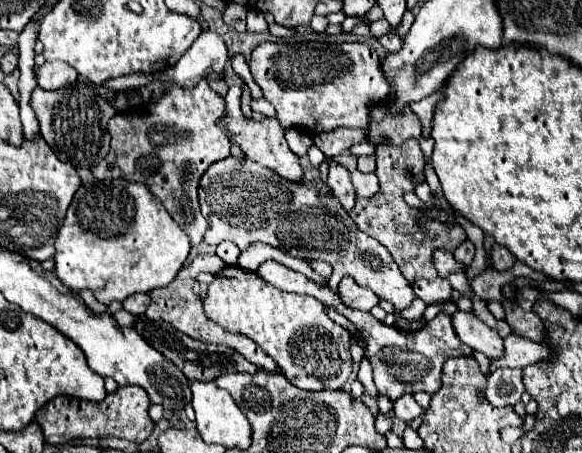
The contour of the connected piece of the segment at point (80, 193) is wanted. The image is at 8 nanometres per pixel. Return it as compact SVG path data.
M95 180L81 184L67 210L63 226L55 240L55 272L59 280L71 290L93 290L101 304L125 300L135 292L151 292L169 286L185 264L191 242L181 226L171 218L165 206L141 182L125 180Z

